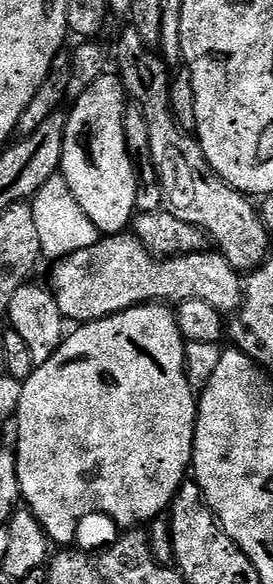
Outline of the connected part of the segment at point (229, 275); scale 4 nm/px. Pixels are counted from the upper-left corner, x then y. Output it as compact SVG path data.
M120 233L100 237L89 249L77 249L77 253L66 255L58 260L51 271L49 290L55 295L57 305L61 309L64 320L72 324L82 325L98 319L108 319L119 311L130 307L139 307L142 303L181 304L185 301L209 301L213 309L224 313L238 312L243 306L245 294L244 276L229 261L220 255L218 250L194 251L188 255L160 257L153 255L151 250L137 238L134 233Z

